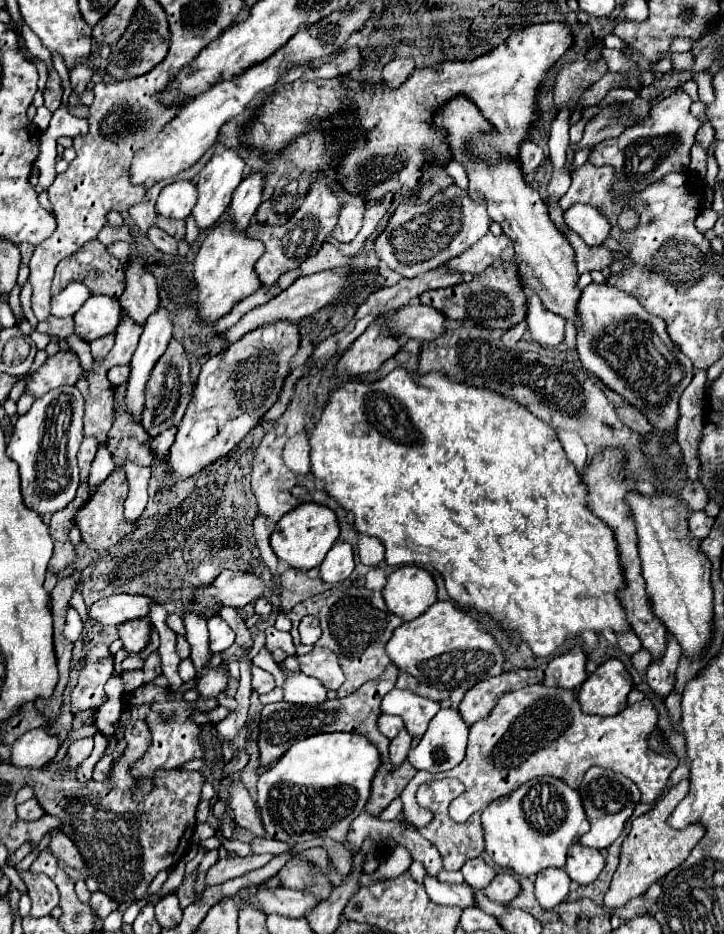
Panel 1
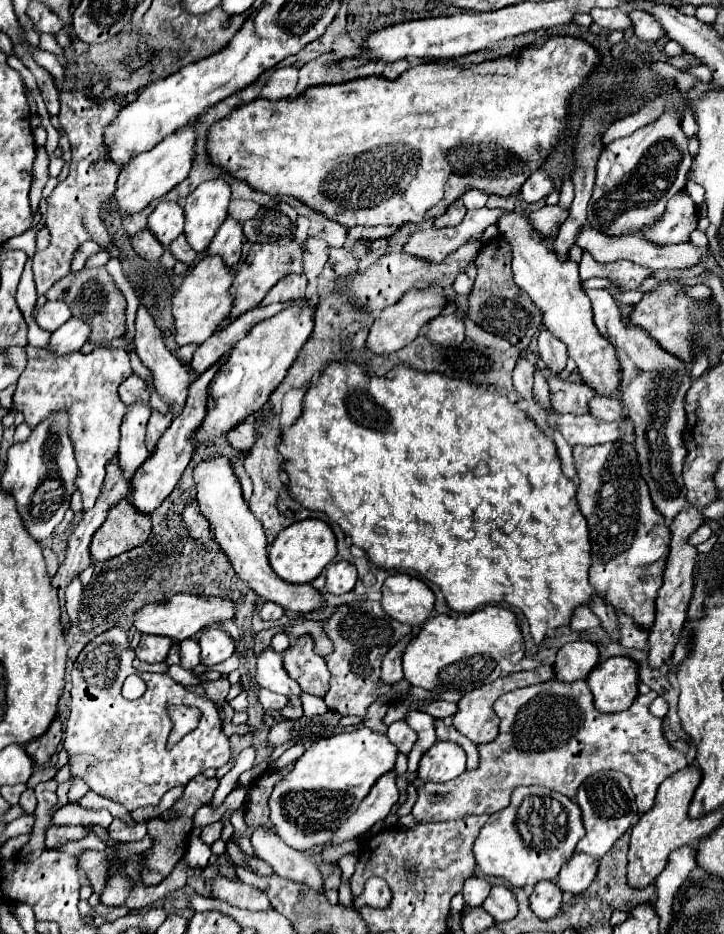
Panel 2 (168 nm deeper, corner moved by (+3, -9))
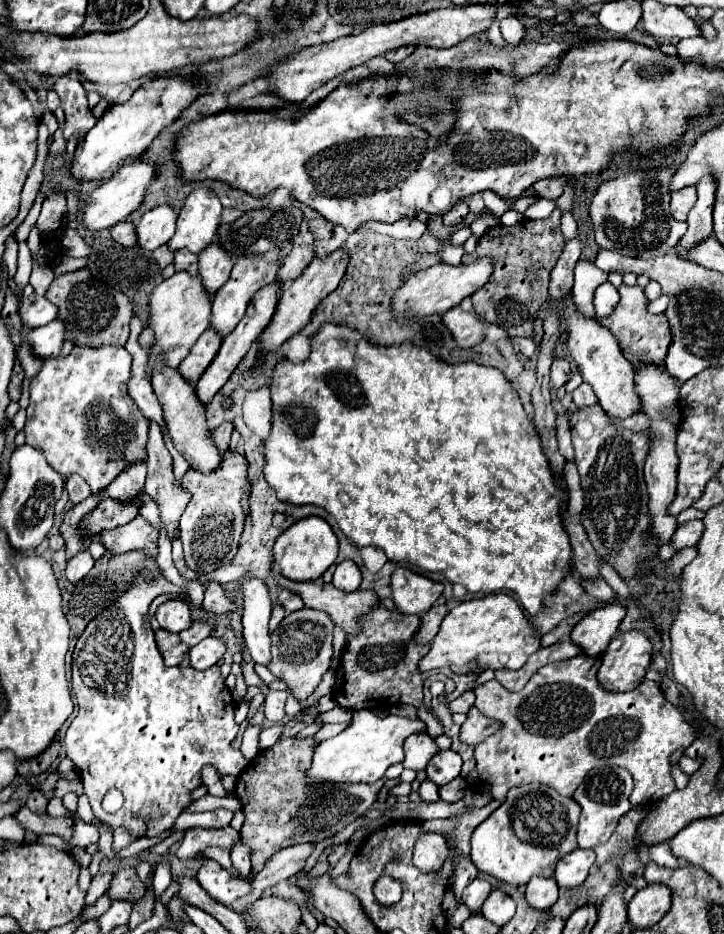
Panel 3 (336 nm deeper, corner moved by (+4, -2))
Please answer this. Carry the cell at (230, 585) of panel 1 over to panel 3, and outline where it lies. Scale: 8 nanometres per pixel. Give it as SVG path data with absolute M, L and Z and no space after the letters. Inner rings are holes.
M168 600L158 606L156 610L156 620L162 630L168 632L182 632L184 628L192 626L192 608L184 600Z

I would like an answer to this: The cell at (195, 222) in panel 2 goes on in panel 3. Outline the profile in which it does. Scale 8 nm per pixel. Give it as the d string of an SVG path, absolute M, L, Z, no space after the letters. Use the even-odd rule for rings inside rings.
M194 188L178 214L176 234L168 242L170 250L188 248L200 254L216 236L222 218L222 204L210 188Z

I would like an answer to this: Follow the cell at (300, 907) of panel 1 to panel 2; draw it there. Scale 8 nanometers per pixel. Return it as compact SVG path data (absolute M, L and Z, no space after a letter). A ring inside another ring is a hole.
M217 875L217 879L213 879L211 895L217 901L225 901L239 909L249 909L249 911L269 911L271 909L271 903L263 891L249 887L247 883L239 879L227 879L223 875Z

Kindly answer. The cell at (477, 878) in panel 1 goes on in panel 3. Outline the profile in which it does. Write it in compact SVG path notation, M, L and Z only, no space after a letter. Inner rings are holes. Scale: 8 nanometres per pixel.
M474 878L466 888L464 888L464 894L462 894L462 900L464 904L470 908L470 912L480 912L486 896L490 894L492 886L488 880L484 878Z

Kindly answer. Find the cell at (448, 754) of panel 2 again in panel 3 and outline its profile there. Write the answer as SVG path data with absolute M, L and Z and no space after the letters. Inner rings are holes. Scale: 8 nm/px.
M448 748L448 750L440 750L436 756L432 756L432 760L428 762L426 774L434 784L442 786L442 784L448 784L454 778L458 778L460 768L462 768L460 754Z

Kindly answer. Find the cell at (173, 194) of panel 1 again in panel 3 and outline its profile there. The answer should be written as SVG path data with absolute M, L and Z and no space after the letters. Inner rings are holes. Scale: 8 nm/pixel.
M168 204L148 210L136 226L138 244L150 252L156 250L158 246L166 244L172 238L172 232L176 228L176 216L178 216L178 212Z

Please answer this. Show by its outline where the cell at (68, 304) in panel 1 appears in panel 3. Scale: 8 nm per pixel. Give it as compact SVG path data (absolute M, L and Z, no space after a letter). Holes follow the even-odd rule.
M30 294L30 296L24 296L20 316L22 316L22 320L24 320L28 326L40 328L40 326L44 326L44 324L56 320L58 308L56 308L46 296Z

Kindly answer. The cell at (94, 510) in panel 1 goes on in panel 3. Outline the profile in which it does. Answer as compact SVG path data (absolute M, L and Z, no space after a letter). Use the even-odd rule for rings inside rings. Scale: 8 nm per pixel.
M136 516L132 522L102 532L100 542L112 554L122 554L130 550L146 550L148 554L156 554L158 548L158 530L144 520L144 516Z

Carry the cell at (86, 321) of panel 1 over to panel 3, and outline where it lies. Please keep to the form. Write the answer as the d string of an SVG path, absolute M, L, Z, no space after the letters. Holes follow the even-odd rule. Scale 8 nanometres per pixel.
M52 320L52 324L32 330L28 342L38 358L54 358L60 356L62 352L64 334L66 334L66 324L62 320Z

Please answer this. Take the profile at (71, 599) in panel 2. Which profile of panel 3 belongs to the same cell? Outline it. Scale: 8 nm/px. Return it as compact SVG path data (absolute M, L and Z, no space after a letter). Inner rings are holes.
M82 552L82 554L76 554L74 558L68 560L66 564L66 578L70 584L76 584L78 580L82 580L94 566L94 560L90 556L90 552Z

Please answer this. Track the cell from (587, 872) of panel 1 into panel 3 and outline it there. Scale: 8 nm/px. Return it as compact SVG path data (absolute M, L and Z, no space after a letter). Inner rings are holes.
M574 850L570 854L566 854L564 858L560 858L558 866L556 866L556 882L560 888L574 888L574 886L580 886L586 876L588 876L588 870L590 866L594 864L596 856L592 850Z

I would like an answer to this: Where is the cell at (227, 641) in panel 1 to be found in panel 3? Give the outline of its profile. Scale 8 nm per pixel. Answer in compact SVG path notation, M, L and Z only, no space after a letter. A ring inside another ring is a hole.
M208 636L202 642L198 642L194 648L190 648L190 666L196 670L206 670L214 666L226 652L226 644L222 638Z

